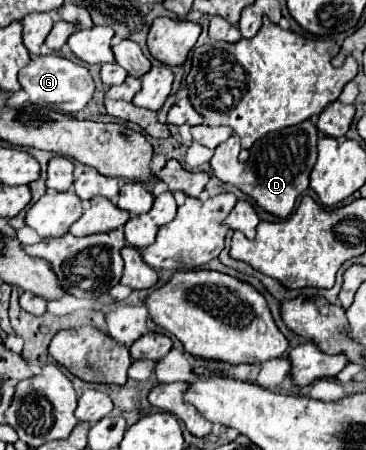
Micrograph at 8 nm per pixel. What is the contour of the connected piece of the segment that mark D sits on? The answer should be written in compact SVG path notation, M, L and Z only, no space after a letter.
M306 120L296 126L284 128L280 132L270 132L270 134L262 136L260 140L254 142L254 146L250 150L250 160L240 162L238 160L240 140L234 134L216 148L216 152L210 160L210 166L218 180L238 186L260 208L264 208L266 212L270 212L274 216L286 218L294 210L296 198L308 188L308 178L310 178L310 172L312 172L312 168L316 164L316 156L318 156L316 142L318 142L318 128L312 120Z

